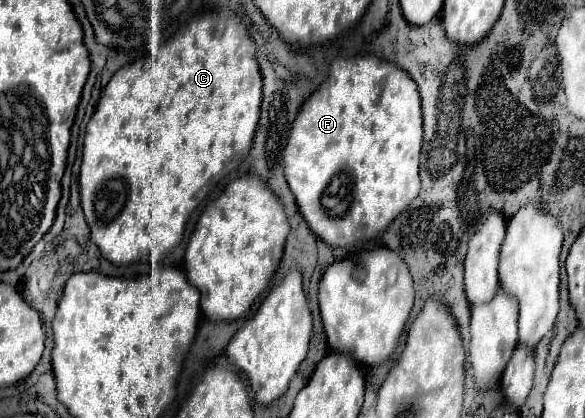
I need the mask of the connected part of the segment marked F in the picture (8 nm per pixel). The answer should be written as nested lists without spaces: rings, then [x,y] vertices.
[[[335,58],[327,78],[303,102],[285,146],[283,170],[309,228],[329,246],[351,246],[381,234],[417,196],[423,142],[421,98],[417,84],[397,64],[369,58]]]

